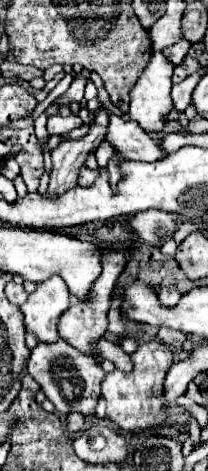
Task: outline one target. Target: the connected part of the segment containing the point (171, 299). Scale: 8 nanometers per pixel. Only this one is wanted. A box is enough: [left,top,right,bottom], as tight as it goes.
[159,276,181,306]

